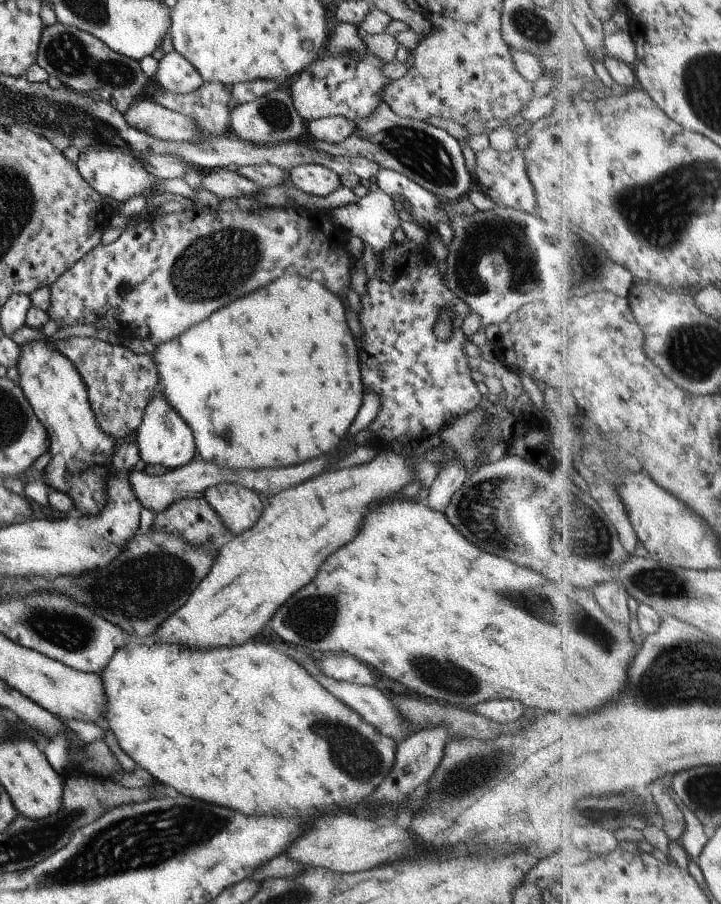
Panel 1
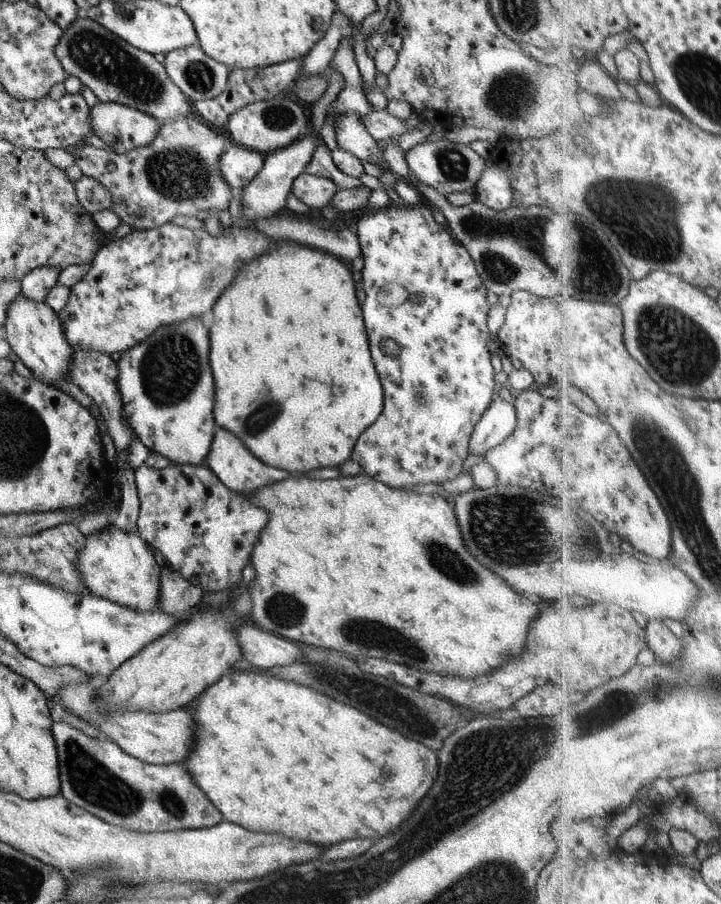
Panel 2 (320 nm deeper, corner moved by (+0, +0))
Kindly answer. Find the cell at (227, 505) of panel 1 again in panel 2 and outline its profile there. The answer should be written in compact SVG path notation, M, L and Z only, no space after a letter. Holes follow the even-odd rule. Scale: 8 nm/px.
M217 426L214 428L204 465L221 481L221 484L242 496L251 496L249 492L253 492L261 486L269 486L271 482L277 482L277 480L283 480L283 478L289 476L287 472L265 466L263 462L256 459L255 455L247 450L247 447L244 447L244 444L234 434Z

